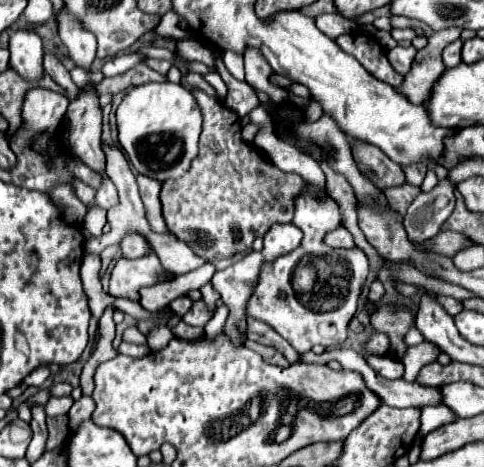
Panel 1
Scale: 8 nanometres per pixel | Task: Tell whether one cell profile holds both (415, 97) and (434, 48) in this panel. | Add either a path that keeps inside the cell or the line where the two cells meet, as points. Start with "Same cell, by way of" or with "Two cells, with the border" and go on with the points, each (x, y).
Same cell, by way of (423, 73)

